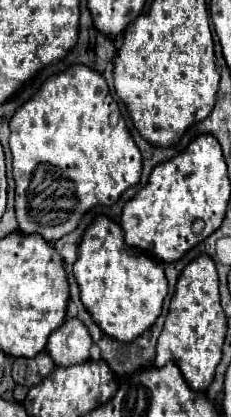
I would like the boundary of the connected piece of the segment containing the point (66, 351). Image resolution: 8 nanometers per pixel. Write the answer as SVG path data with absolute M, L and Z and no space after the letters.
M72 317L52 331L46 343L46 351L50 353L56 365L68 367L86 361L90 357L90 345L92 337L86 325L78 317Z

